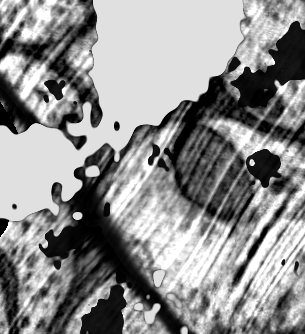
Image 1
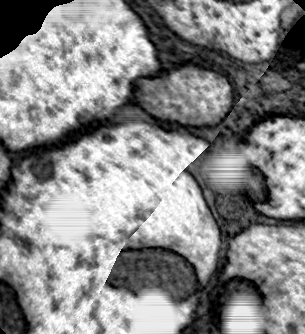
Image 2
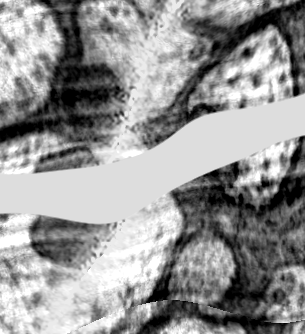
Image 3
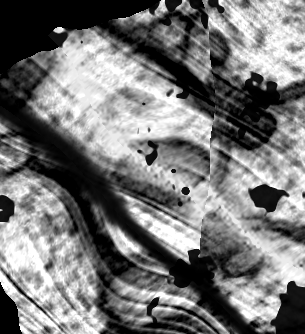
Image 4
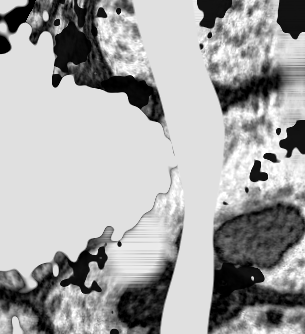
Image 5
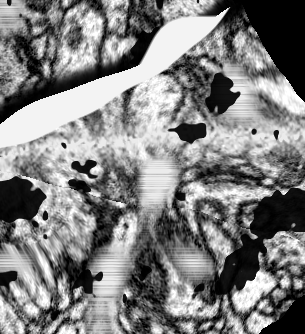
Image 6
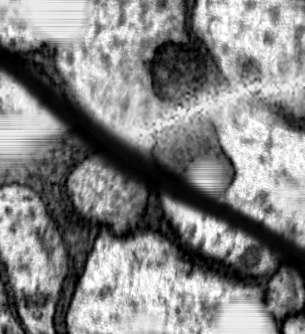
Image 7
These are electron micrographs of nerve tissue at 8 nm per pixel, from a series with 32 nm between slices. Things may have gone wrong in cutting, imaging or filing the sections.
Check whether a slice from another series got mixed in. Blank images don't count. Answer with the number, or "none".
6

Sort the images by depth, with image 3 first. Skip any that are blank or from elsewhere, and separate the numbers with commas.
3, 5, 7, 2, 1, 4

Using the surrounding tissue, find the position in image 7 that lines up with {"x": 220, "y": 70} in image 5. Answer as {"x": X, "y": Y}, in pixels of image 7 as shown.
{"x": 146, "y": 256}

